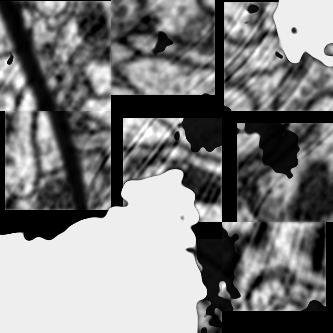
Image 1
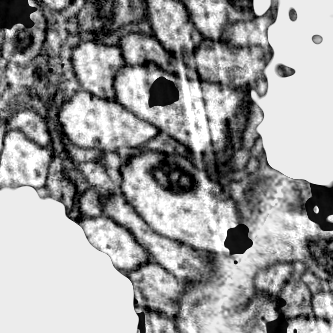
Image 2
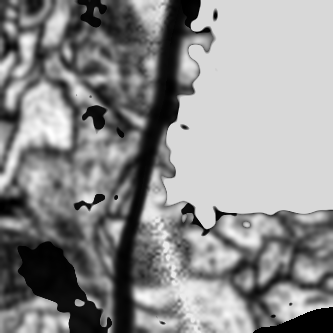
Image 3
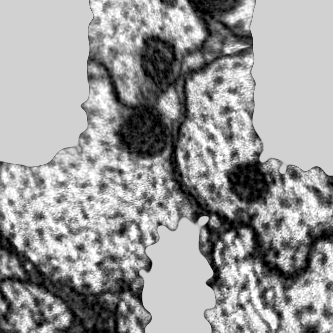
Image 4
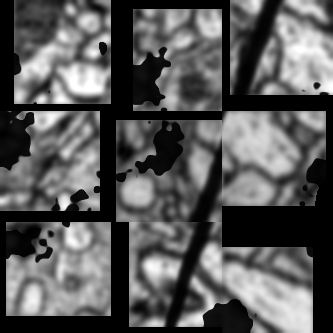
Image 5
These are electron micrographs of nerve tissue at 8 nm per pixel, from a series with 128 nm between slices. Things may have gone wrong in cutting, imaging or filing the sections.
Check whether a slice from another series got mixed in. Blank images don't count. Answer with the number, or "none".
4

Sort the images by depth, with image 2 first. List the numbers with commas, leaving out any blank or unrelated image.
2, 1, 3, 5

